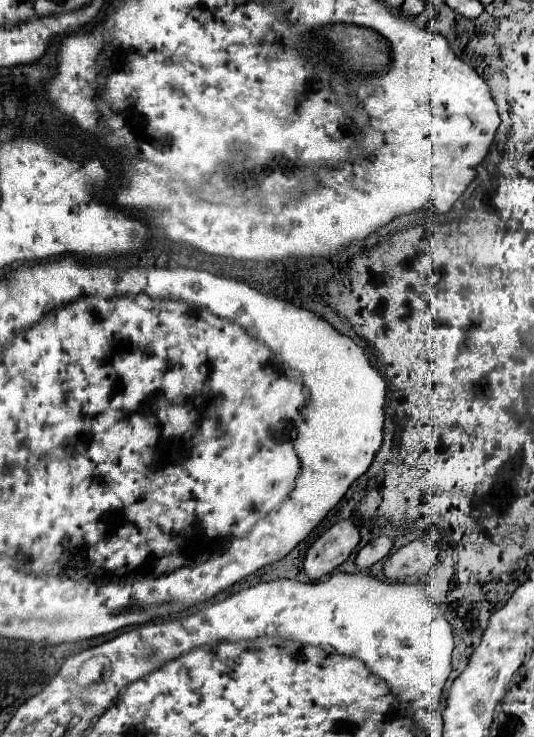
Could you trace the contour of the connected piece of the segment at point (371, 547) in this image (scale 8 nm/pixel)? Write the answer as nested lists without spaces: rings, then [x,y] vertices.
[[[379,535],[375,537],[373,541],[369,541],[359,553],[357,553],[357,559],[355,559],[355,565],[359,569],[365,569],[365,567],[371,567],[373,563],[381,561],[393,547],[393,537],[391,535]]]

